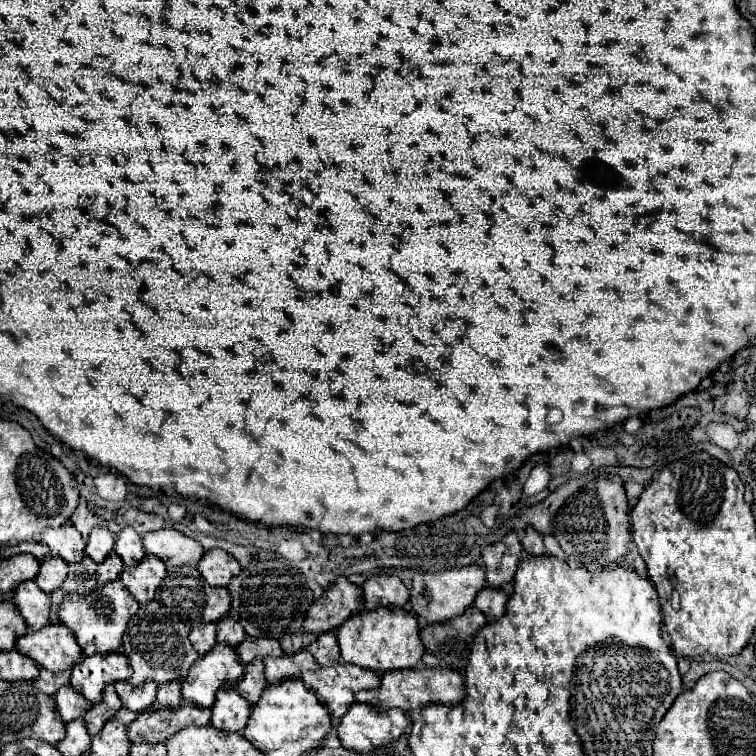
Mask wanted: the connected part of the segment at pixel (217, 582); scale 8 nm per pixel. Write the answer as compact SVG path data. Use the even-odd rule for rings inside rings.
M213 548L213 550L205 552L201 562L197 564L197 570L207 580L209 586L223 586L225 588L231 582L231 578L241 572L241 566L225 550Z

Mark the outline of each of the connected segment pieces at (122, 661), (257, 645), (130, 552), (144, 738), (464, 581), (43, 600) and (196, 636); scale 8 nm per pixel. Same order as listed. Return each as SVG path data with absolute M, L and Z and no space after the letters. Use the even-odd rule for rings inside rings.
M121 652L85 656L83 662L75 664L71 674L71 686L81 692L89 702L99 702L107 684L129 680L131 666L127 656Z
M245 638L237 646L237 654L243 664L251 664L255 658L267 658L267 656L279 658L283 656L283 650L279 642L271 638Z
M127 526L125 530L121 530L115 536L115 552L121 556L125 566L131 568L131 566L139 564L143 560L143 556L145 556L141 536L131 526Z
M183 702L177 710L153 704L151 708L143 710L129 726L129 740L143 744L167 742L167 738L187 726L207 726L209 718L209 708L199 708L189 702Z
M473 564L461 570L447 570L447 572L437 572L437 574L427 574L427 576L415 576L413 586L411 586L411 606L417 614L417 620L427 626L435 622L447 622L451 618L457 618L475 602L475 596L479 590L487 588L485 572L481 566Z
M33 580L19 584L19 588L15 592L15 604L17 604L19 612L23 614L29 630L39 630L49 624L51 598Z
M211 622L197 626L191 630L189 638L191 638L191 644L195 646L195 650L203 656L217 644L217 626L213 626Z

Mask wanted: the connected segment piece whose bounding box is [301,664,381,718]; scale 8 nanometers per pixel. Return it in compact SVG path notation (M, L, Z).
M337 664L317 672L303 672L301 680L335 718L341 718L351 708L355 702L355 692L375 690L381 682L373 670L351 664Z

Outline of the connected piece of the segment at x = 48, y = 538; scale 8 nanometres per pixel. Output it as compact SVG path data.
M65 524L57 530L45 530L41 536L51 552L69 564L81 562L85 558L85 540L71 524Z

